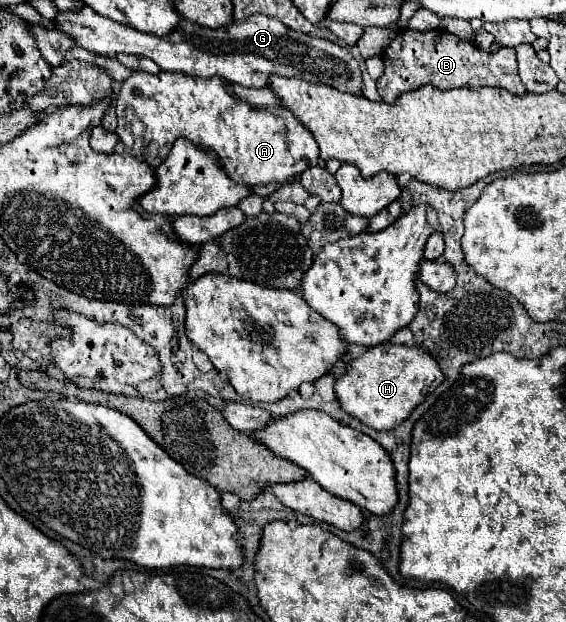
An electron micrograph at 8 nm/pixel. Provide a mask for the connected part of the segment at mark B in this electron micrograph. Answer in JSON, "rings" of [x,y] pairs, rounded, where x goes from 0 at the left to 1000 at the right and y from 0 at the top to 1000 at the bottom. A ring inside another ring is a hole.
{"rings":[[[716,47],[701,53],[698,63],[677,82],[677,101],[680,101],[680,121],[666,130],[666,140],[673,159],[684,166],[694,166],[705,153],[754,133],[779,143],[850,137],[850,140],[896,143],[913,153],[924,153],[931,146],[917,127],[908,77],[890,74],[873,87],[859,85],[843,79],[839,69],[814,66],[807,56],[797,56],[786,47],[761,47],[761,50]],[[892,121],[906,121],[910,130],[885,130],[885,124]]]}

